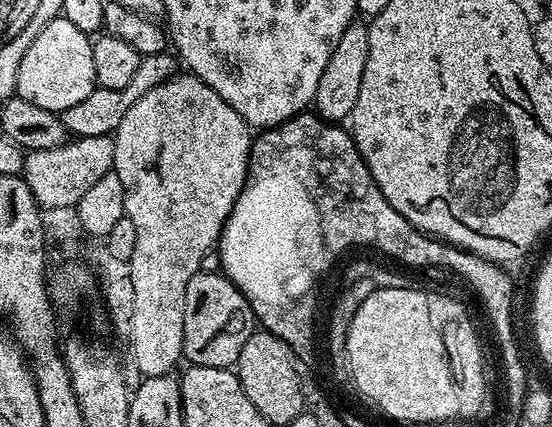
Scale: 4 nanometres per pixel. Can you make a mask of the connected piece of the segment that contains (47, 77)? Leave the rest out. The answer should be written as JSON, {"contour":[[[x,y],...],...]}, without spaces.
{"contour":[[[63,17],[51,21],[51,25],[47,25],[35,41],[31,41],[31,49],[23,53],[17,74],[17,95],[39,105],[39,109],[54,113],[71,109],[71,105],[83,101],[83,97],[97,86],[95,64],[91,61],[92,48],[90,36],[75,29],[71,21]]]}

